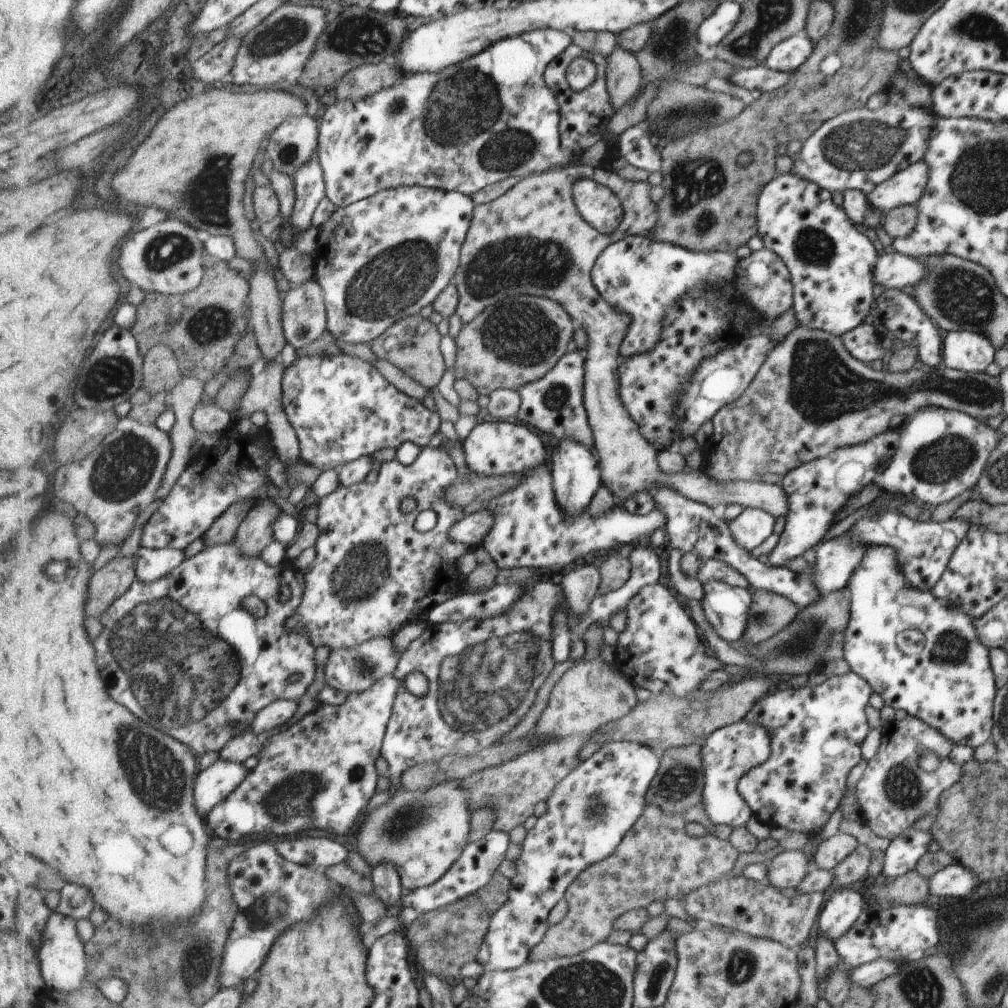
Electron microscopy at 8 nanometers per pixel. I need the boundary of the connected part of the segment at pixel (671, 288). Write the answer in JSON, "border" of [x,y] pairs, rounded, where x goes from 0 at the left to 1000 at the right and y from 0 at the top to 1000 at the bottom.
{"border":[[[620,235],[616,239],[604,243],[589,264],[588,278],[593,289],[598,293],[598,296],[602,297],[603,301],[606,301],[613,309],[627,313],[625,326],[616,345],[617,355],[629,354],[631,351],[649,346],[655,338],[658,316],[666,307],[673,306],[672,300],[676,300],[676,294],[691,284],[703,284],[703,282],[709,284],[707,290],[711,292],[715,282],[723,280],[723,276],[727,276],[727,266],[729,266],[729,256],[725,256],[723,252],[685,249],[666,240],[648,239],[645,235]]]}

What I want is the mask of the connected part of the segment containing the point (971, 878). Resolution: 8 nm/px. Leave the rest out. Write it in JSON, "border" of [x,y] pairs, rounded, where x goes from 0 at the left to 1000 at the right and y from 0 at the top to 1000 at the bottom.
{"border":[[[949,855],[938,859],[920,871],[923,887],[936,891],[955,892],[969,877],[969,870]]]}

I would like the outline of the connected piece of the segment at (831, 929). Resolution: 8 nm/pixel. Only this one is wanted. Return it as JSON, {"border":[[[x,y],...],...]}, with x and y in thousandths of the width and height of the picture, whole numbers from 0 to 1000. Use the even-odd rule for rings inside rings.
{"border":[[[836,880],[828,882],[822,886],[820,895],[813,906],[810,928],[816,926],[826,935],[842,923],[857,901],[855,886]]]}

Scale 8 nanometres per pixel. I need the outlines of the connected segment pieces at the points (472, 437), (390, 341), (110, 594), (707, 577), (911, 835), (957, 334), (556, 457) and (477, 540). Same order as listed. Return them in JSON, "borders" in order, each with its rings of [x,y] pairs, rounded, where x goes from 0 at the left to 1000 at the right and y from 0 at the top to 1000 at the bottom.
{"borders":[[[[476,419],[459,438],[461,457],[468,469],[476,473],[515,471],[541,461],[543,444],[537,433],[527,427],[525,422],[511,419]]],[[[408,313],[388,322],[383,330],[372,336],[368,342],[376,356],[380,355],[389,359],[418,383],[427,386],[432,385],[441,373],[441,355],[438,351],[438,333],[434,322],[430,321],[428,317],[417,313]]],[[[135,550],[132,553],[115,552],[102,563],[94,566],[87,583],[85,611],[100,615],[105,605],[120,593],[135,576]]],[[[711,555],[695,557],[689,573],[695,581],[701,576],[715,576],[726,582],[745,584],[744,576],[734,566]]],[[[900,820],[900,823],[897,823],[892,830],[884,832],[877,843],[874,871],[884,873],[908,861],[913,849],[920,845],[918,843],[920,836],[925,833],[923,829],[921,824],[913,825]]],[[[958,327],[938,329],[934,339],[934,363],[975,370],[984,359],[986,343],[979,332]]],[[[559,436],[555,443],[549,446],[548,462],[550,466],[550,486],[554,501],[566,511],[575,511],[583,506],[590,490],[597,484],[597,466],[591,450],[580,439],[570,438],[569,436]]],[[[478,503],[476,507],[463,511],[448,523],[446,526],[447,536],[469,542],[471,545],[479,541],[491,517],[490,510],[482,503]]]]}

